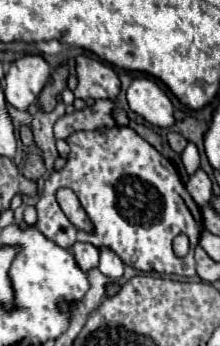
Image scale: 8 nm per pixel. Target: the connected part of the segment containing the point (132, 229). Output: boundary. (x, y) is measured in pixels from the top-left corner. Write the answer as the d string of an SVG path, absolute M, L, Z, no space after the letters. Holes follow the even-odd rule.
M129 126L75 132L67 142L71 154L67 164L61 170L51 172L45 182L43 196L35 206L39 212L35 228L63 248L71 248L75 242L111 248L127 266L141 272L195 276L193 250L203 230L203 218L199 206L181 182L177 168ZM59 188L71 188L77 194L81 206L95 224L93 234L77 230L67 220L55 200ZM179 234L187 234L191 242L191 250L185 258L177 258L171 248L173 238Z

